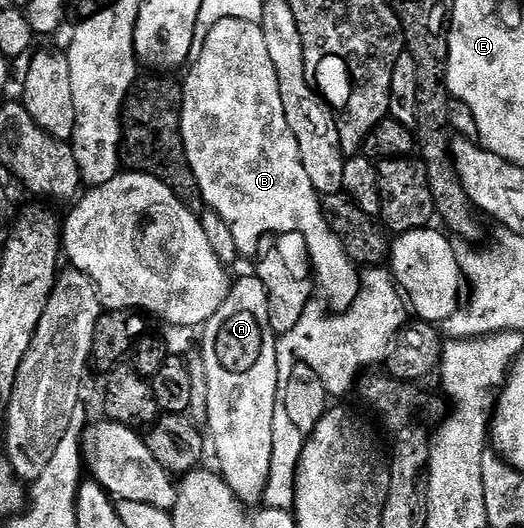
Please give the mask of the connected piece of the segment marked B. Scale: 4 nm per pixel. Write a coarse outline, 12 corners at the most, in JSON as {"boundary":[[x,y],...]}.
{"boundary":[[260,23],[188,65],[181,133],[245,256],[301,232],[332,309],[362,273],[326,222]]}

